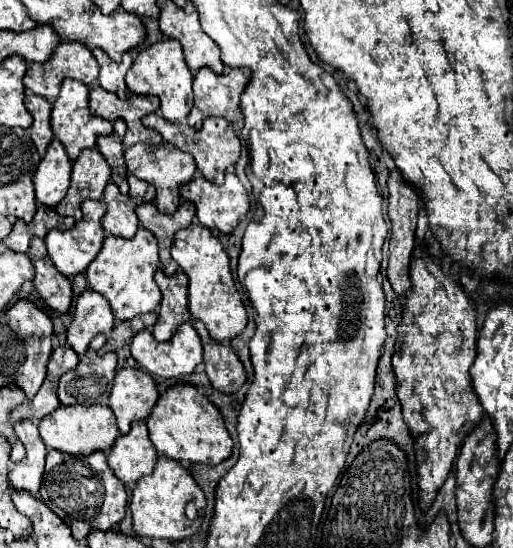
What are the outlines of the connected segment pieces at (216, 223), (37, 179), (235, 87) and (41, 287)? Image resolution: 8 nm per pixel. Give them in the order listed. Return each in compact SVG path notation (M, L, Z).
M226 173L226 179L222 185L216 185L208 179L204 179L202 175L196 175L194 179L190 179L188 183L180 185L180 195L186 201L192 201L196 207L196 217L198 221L208 227L208 229L220 229L222 233L232 233L232 229L240 223L240 219L248 213L250 209L250 199L248 193L244 189L244 185L240 183L240 179L234 173Z
M54 139L34 173L34 189L38 203L56 207L68 191L70 171L72 161L66 155L64 145L58 139Z
M202 67L194 75L194 107L188 113L188 123L194 129L202 125L204 117L224 117L230 123L240 123L240 95L248 83L248 77L248 67L236 67L220 75L208 67Z
M32 237L28 257L36 269L34 287L42 295L42 299L56 311L66 313L72 303L72 285L70 279L64 277L50 261L44 241L40 237Z

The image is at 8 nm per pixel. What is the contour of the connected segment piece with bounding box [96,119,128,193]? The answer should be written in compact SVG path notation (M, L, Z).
M122 119L114 121L114 131L110 135L102 135L96 141L96 149L104 155L112 169L112 181L120 187L122 193L128 193L128 183L126 183L126 163L124 163L124 145L122 145L122 135L126 131L126 123Z

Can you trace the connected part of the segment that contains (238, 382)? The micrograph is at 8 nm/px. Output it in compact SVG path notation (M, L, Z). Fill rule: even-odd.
M192 321L194 329L198 331L204 347L204 367L210 383L222 393L234 393L246 381L244 367L232 347L214 341L202 321Z

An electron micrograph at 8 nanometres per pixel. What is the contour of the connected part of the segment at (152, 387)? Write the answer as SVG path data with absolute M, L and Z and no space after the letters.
M136 367L116 371L108 405L116 415L120 433L128 433L134 419L146 419L156 401L158 389L148 373Z

